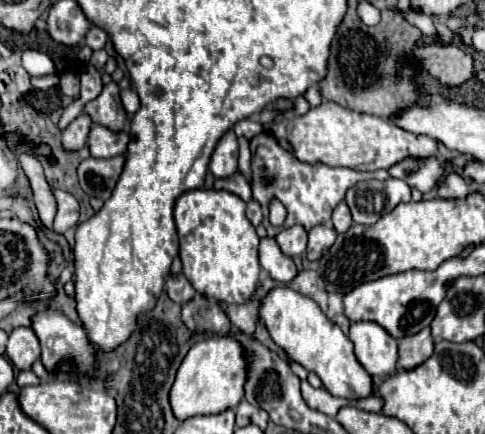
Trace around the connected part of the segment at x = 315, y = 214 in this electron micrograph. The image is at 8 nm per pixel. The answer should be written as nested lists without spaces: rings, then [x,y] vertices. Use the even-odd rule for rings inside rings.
[[[260,133],[256,137],[250,139],[250,151],[252,151],[252,195],[254,199],[262,205],[264,211],[264,221],[262,225],[266,227],[270,237],[276,237],[282,229],[288,229],[292,225],[302,225],[306,231],[310,231],[314,225],[326,225],[330,223],[330,213],[334,211],[334,207],[344,199],[346,191],[356,185],[358,181],[368,181],[368,179],[388,179],[390,175],[386,171],[370,171],[370,173],[360,173],[354,169],[346,169],[346,167],[328,167],[324,163],[302,163],[298,161],[292,153],[280,149],[280,145],[274,141],[274,137],[270,133]],[[264,175],[274,179],[270,185],[264,185]],[[272,199],[278,199],[286,211],[286,223],[282,227],[272,227],[268,223],[268,205]]]

